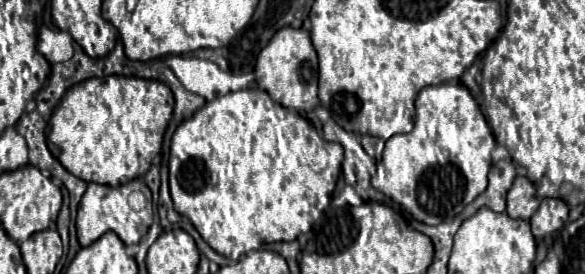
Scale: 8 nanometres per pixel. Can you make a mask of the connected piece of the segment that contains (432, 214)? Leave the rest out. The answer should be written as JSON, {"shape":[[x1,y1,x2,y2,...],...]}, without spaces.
{"shape":[[460,82,432,85,422,89,416,97,414,129,404,135,394,135,386,141,382,159,377,165,371,184,394,203,404,207,416,221,422,221,426,225,438,225,462,213,462,209,486,189,488,171,492,165,492,151,495,148,496,141,492,137,486,117,478,109,468,89]]}

